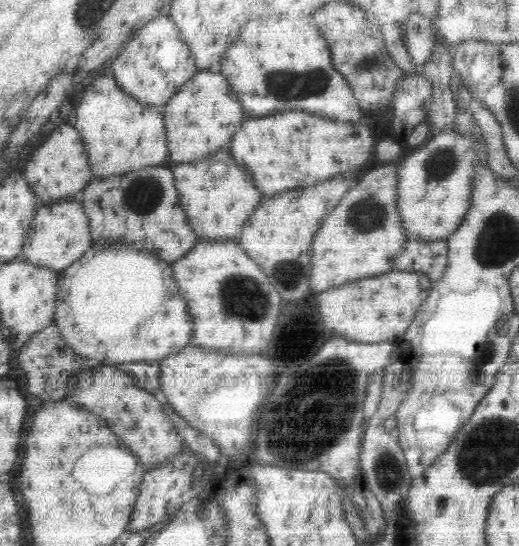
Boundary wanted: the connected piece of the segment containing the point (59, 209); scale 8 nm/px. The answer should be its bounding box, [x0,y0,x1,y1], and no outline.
[19,196,91,274]

